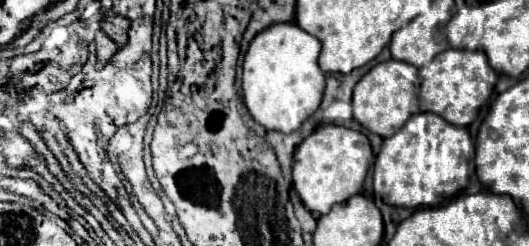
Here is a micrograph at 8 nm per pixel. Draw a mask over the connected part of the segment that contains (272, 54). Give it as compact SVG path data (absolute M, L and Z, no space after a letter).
M276 23L254 37L242 65L242 93L256 123L272 131L292 133L318 109L324 91L318 55L320 41L296 23Z

